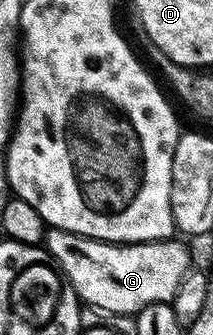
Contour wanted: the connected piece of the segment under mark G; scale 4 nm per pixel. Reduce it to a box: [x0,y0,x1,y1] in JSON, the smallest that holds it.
[43,229,191,315]

